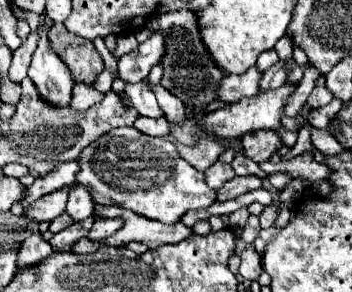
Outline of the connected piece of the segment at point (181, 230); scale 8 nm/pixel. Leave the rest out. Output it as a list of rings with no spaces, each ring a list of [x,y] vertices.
[[[96,205],[94,215],[100,219],[122,219],[124,221],[122,229],[112,235],[113,240],[104,240],[104,243],[112,246],[140,241],[140,243],[146,243],[150,249],[156,249],[166,243],[180,243],[182,239],[192,235],[192,229],[186,227],[184,223],[164,225],[160,221],[150,221],[142,215],[136,215],[116,205]]]

